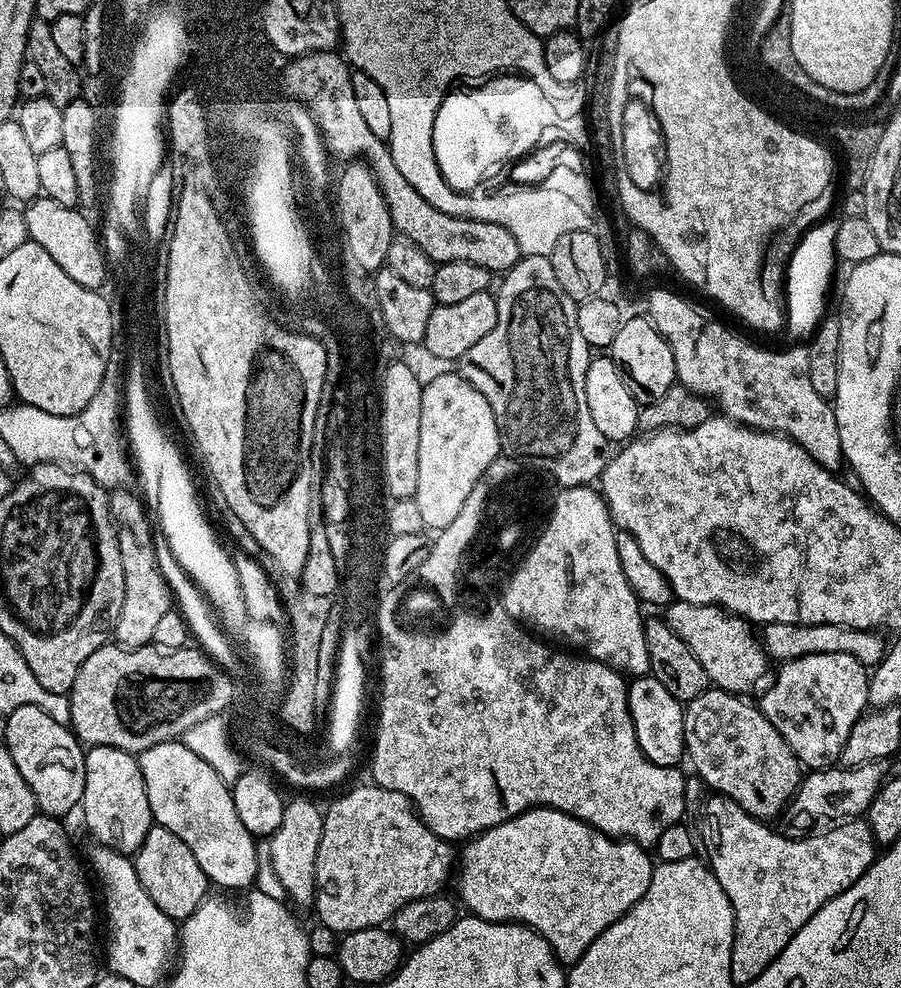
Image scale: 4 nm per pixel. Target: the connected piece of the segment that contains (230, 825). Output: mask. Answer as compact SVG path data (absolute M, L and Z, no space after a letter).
M183 739L167 740L139 753L140 769L150 802L153 821L159 827L178 834L194 854L198 866L213 885L220 888L248 888L256 880L260 860L256 857L257 837L242 826L234 810L232 789L216 773L214 766L184 744Z

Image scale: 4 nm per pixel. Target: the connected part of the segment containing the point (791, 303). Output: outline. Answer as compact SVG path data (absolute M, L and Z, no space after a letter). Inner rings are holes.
M837 219L826 220L812 227L797 244L788 264L786 276L786 332L789 341L800 342L815 331L826 314L826 296L837 265L834 238L837 237ZM802 339L802 340L800 340Z

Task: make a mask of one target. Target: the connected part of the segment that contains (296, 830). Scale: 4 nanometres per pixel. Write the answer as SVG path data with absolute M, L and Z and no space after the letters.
M289 799L284 805L282 826L278 826L276 833L270 837L269 844L272 845L269 846L268 852L272 855L272 872L276 875L281 890L288 892L287 899L293 905L311 905L316 899L314 866L318 858L318 842L322 842L323 821L321 805L316 805L312 800Z

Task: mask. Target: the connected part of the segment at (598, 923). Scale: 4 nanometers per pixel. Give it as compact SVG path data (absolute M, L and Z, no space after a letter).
M527 808L522 814L518 814L506 822L502 822L498 826L480 833L479 836L472 837L461 848L464 849L461 852L459 849L458 852L459 903L463 907L465 904L468 907L465 909L480 920L498 920L513 924L525 924L528 928L532 928L539 936L546 938L546 942L552 948L552 953L556 955L556 959L564 966L575 964L578 958L582 958L582 954L590 946L590 942L594 942L594 938L598 938L598 934L602 934L602 930L606 930L611 924L618 922L618 918L622 918L639 902L642 894L646 894L646 890L650 886L654 867L654 860L648 857L649 853L641 848L639 844L635 844L632 840L621 840L608 836L604 832L598 831L594 826L590 826L586 822L582 822L557 808Z

